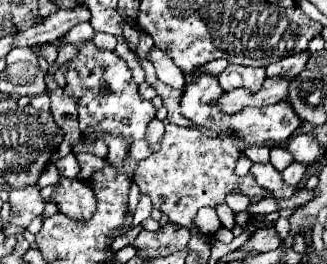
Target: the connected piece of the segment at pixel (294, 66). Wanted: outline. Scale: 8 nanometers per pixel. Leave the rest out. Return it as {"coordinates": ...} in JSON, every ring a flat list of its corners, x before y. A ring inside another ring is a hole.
{"coordinates":[[307,51,299,53,299,55,291,55,287,59,281,59,267,67,267,75,283,75,283,79,295,79,305,69,307,59,309,59]]}

